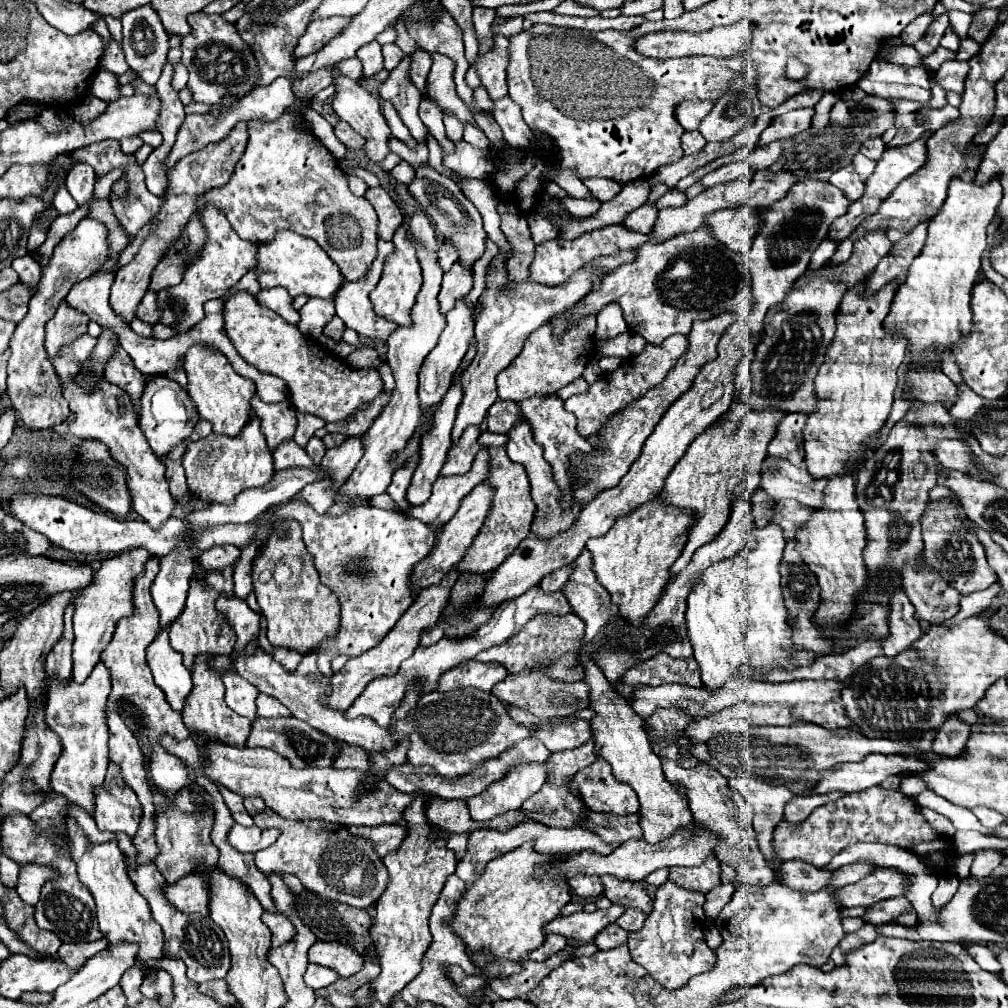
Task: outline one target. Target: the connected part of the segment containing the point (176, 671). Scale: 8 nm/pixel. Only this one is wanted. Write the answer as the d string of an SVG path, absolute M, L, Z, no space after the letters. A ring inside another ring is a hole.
M160 632L146 654L156 686L164 692L168 704L176 712L182 712L194 684L190 678L190 670L182 664L182 656L170 648L168 632Z

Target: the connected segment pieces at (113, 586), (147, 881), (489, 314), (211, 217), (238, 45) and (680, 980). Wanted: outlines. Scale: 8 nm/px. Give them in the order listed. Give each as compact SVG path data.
M144 548L126 550L114 558L102 560L100 564L94 562L94 574L92 584L82 592L82 596L76 598L76 610L74 610L74 682L84 682L86 676L92 672L92 668L100 662L100 652L108 646L108 640L112 640L112 632L116 628L116 622L124 616L132 614L132 580L138 576L138 572L144 572L144 564L152 554Z
M70 804L68 812L76 818L76 822L80 824L80 828L86 832L90 842L108 842L108 840L118 840L122 852L126 854L128 862L130 862L130 876L138 888L138 892L142 892L142 896L148 900L150 908L152 908L152 918L162 926L164 930L164 956L166 958L180 958L188 972L186 976L196 982L208 982L208 980L220 980L226 978L228 970L230 970L230 954L228 954L228 942L224 932L220 930L220 926L216 926L208 916L196 914L196 916L184 916L182 912L176 912L176 908L172 908L166 900L164 900L164 892L160 892L160 888L164 888L164 876L158 872L158 868L154 864L146 864L140 866L136 864L136 850L132 848L132 840L128 834L112 834L112 832L102 832L96 828L96 822L92 820L92 816L88 812L84 812L80 806Z
M636 248L632 250L620 250L612 256L600 256L590 262L590 266L580 268L576 274L572 274L564 284L560 286L546 286L538 284L534 280L524 282L512 282L508 278L506 264L500 268L488 266L486 268L486 288L480 296L482 310L476 318L476 342L478 350L472 360L472 364L462 374L462 402L456 412L456 422L452 428L452 444L458 442L464 428L470 424L482 424L488 408L496 402L496 376L510 366L510 362L522 352L524 342L532 332L536 332L542 324L552 320L552 316L572 308L578 304L580 298L584 298L592 290L592 280L596 274L608 274L616 270L622 264L630 264L636 260Z
M208 206L202 212L202 222L208 230L208 240L204 244L204 250L196 260L192 260L188 272L184 272L184 280L180 282L180 286L168 288L168 292L158 292L160 310L162 310L160 322L176 324L178 332L192 328L192 324L198 324L204 318L204 302L212 298L222 298L228 292L228 288L232 288L240 280L240 276L244 276L252 268L256 260L256 246L252 242L240 240L232 232L232 226L228 224L224 214Z
M196 12L188 16L190 34L182 36L182 64L190 72L188 90L194 102L218 104L220 96L246 94L256 84L256 58L252 50L240 40L234 24L228 24L218 14Z
M666 882L658 886L654 896L654 910L646 918L644 926L638 932L628 934L630 956L636 964L640 964L654 980L658 980L664 988L676 990L686 984L692 976L706 972L716 962L714 952L708 948L704 940L704 894L692 892L674 882Z

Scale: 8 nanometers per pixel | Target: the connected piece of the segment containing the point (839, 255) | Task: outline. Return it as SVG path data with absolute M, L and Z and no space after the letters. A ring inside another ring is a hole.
M846 238L846 240L840 242L840 246L838 246L836 254L832 256L832 260L834 260L834 262L840 262L840 260L846 260L850 254L852 254L852 240Z

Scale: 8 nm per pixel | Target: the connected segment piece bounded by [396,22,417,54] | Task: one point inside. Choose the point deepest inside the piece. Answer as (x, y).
(408, 46)

